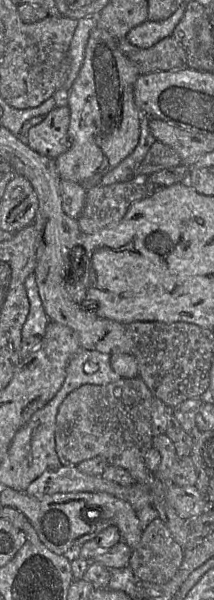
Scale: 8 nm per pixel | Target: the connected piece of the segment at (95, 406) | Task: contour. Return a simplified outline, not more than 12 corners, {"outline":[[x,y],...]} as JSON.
{"outline":[[140,377],[85,384],[56,416],[62,465],[101,456],[149,485],[184,549],[190,529],[144,463],[153,394]]}

